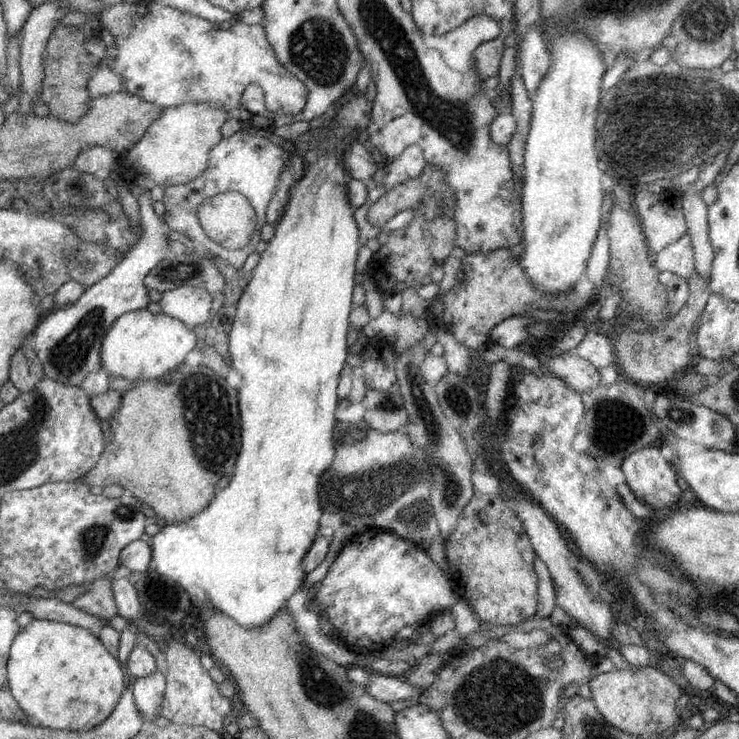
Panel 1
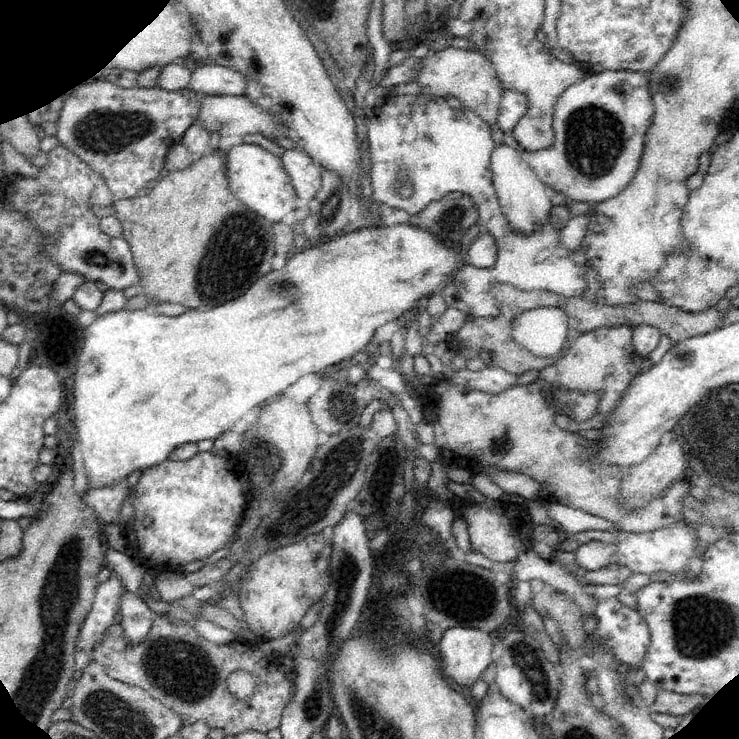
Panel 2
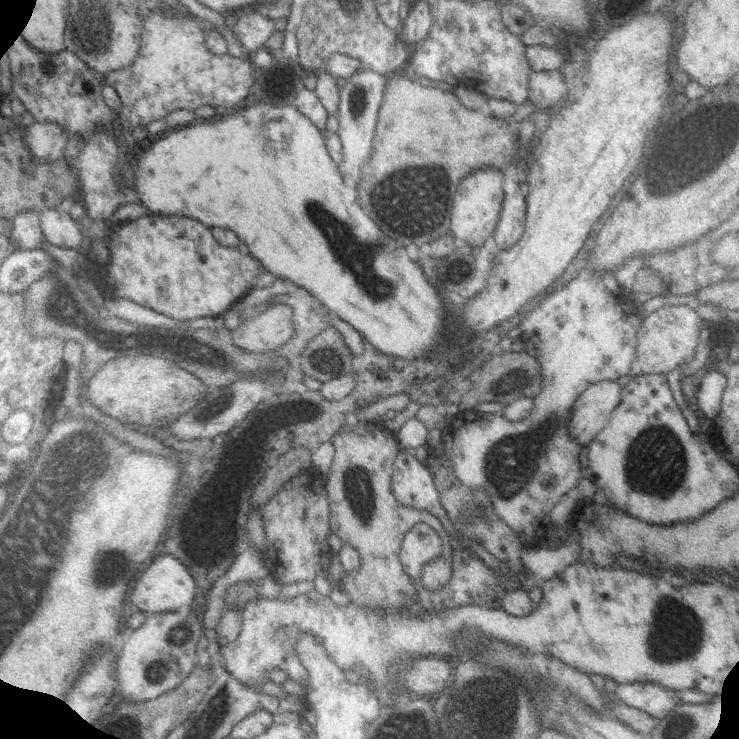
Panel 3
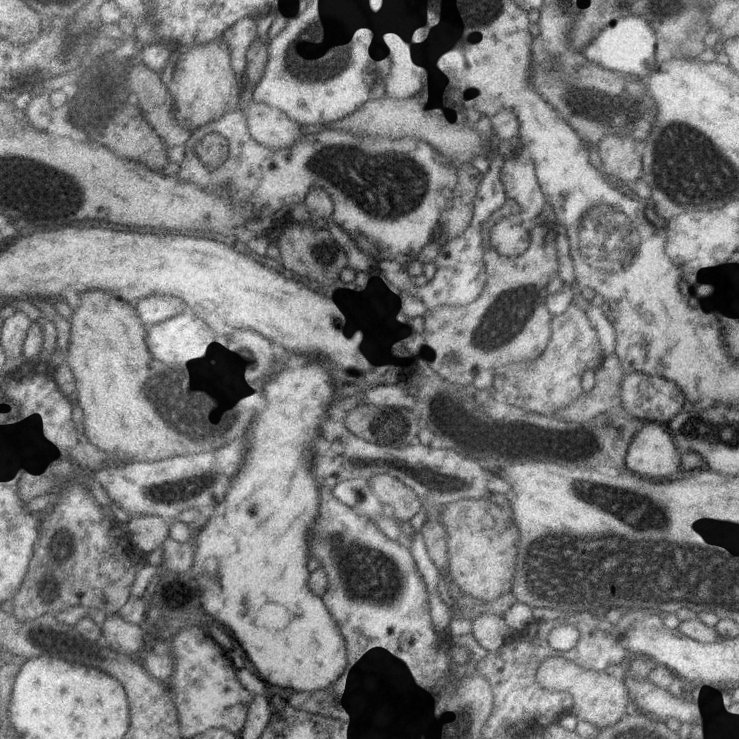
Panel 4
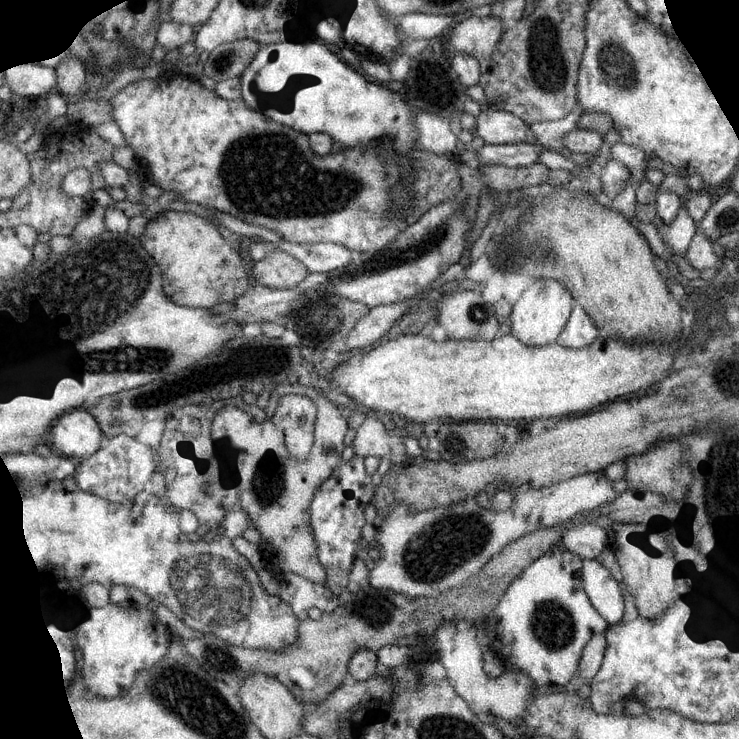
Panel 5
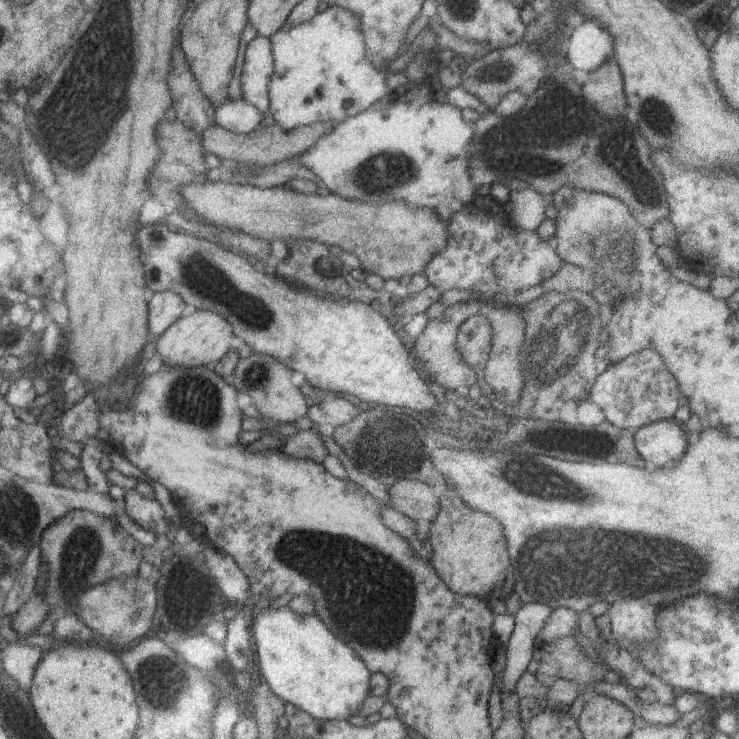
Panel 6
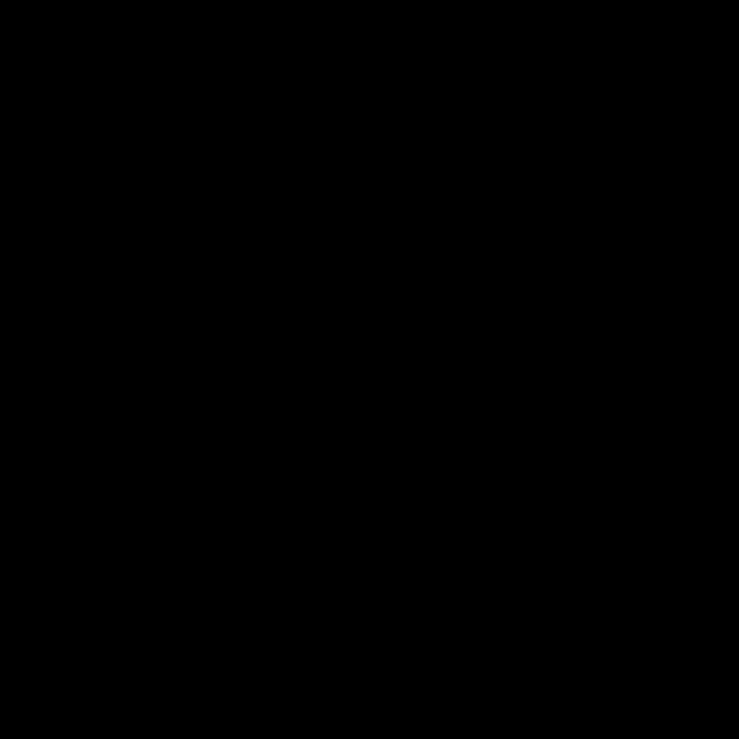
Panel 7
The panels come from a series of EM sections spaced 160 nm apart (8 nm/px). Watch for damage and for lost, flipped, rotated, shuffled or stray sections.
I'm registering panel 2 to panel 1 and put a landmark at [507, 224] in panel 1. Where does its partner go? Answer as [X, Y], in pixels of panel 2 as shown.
[571, 400]

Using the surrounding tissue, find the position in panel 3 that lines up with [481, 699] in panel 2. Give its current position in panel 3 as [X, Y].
[122, 620]

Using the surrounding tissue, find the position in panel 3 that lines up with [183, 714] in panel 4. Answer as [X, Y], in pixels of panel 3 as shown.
[161, 48]

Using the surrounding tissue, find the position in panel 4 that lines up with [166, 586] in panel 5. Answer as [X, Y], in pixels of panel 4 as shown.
[646, 263]

